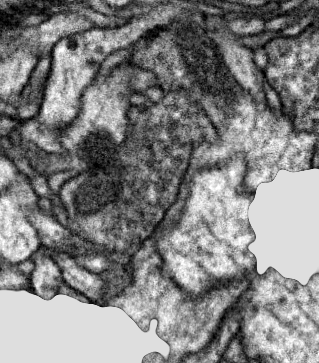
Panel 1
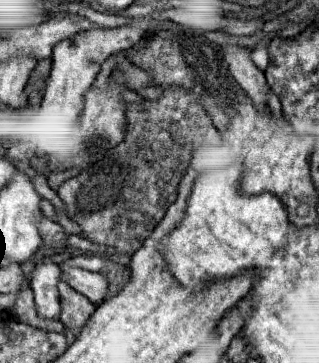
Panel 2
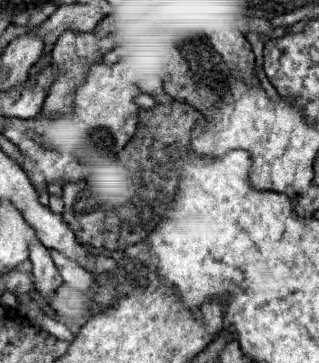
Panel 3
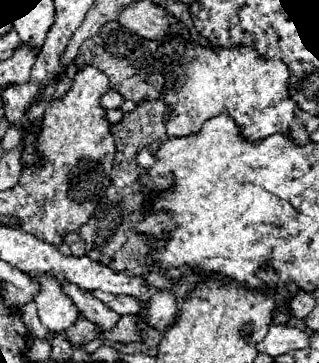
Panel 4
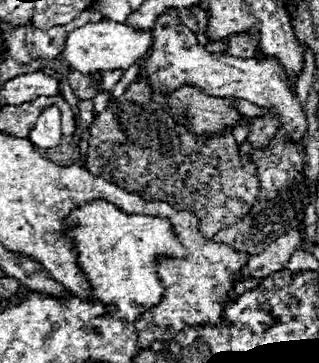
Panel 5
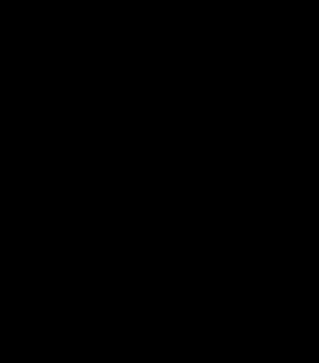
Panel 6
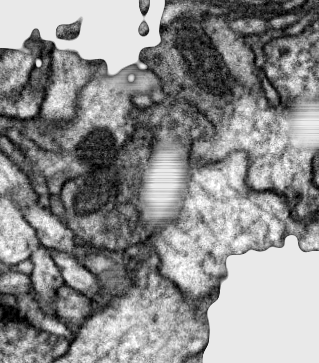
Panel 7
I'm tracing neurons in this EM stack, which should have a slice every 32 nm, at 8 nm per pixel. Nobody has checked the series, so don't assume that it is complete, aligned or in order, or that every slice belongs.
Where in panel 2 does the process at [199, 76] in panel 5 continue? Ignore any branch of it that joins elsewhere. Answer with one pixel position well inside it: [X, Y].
[76, 63]

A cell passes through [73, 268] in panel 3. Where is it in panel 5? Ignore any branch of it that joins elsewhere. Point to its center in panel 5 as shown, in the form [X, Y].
[45, 134]

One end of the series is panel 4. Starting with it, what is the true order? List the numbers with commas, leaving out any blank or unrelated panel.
4, 3, 7, 1, 2, 5

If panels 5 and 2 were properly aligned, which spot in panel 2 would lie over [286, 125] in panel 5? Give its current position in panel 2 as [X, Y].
[123, 48]

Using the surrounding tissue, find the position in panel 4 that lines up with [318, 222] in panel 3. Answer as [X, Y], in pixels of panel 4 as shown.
[318, 145]

